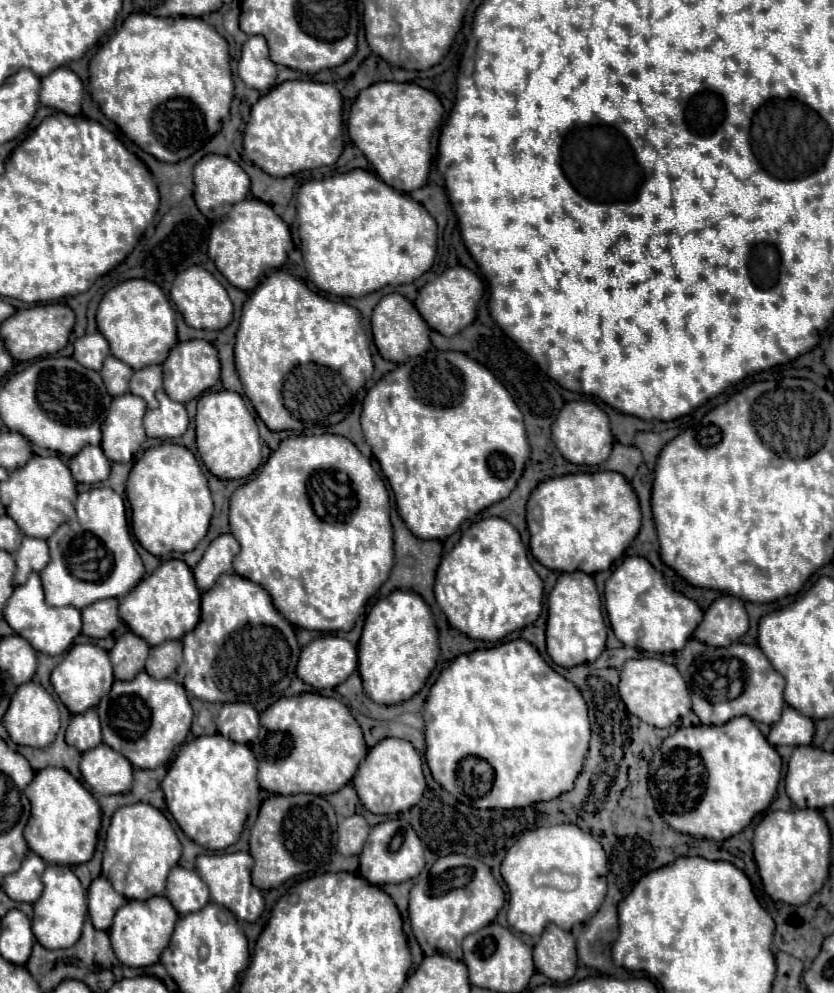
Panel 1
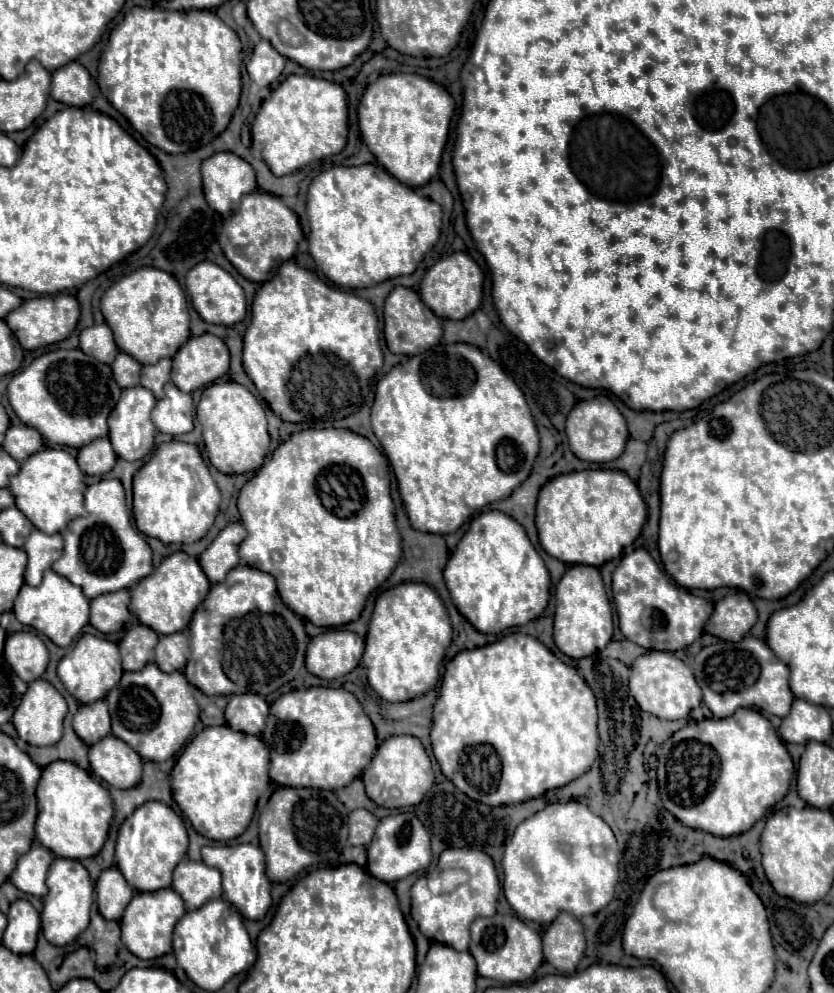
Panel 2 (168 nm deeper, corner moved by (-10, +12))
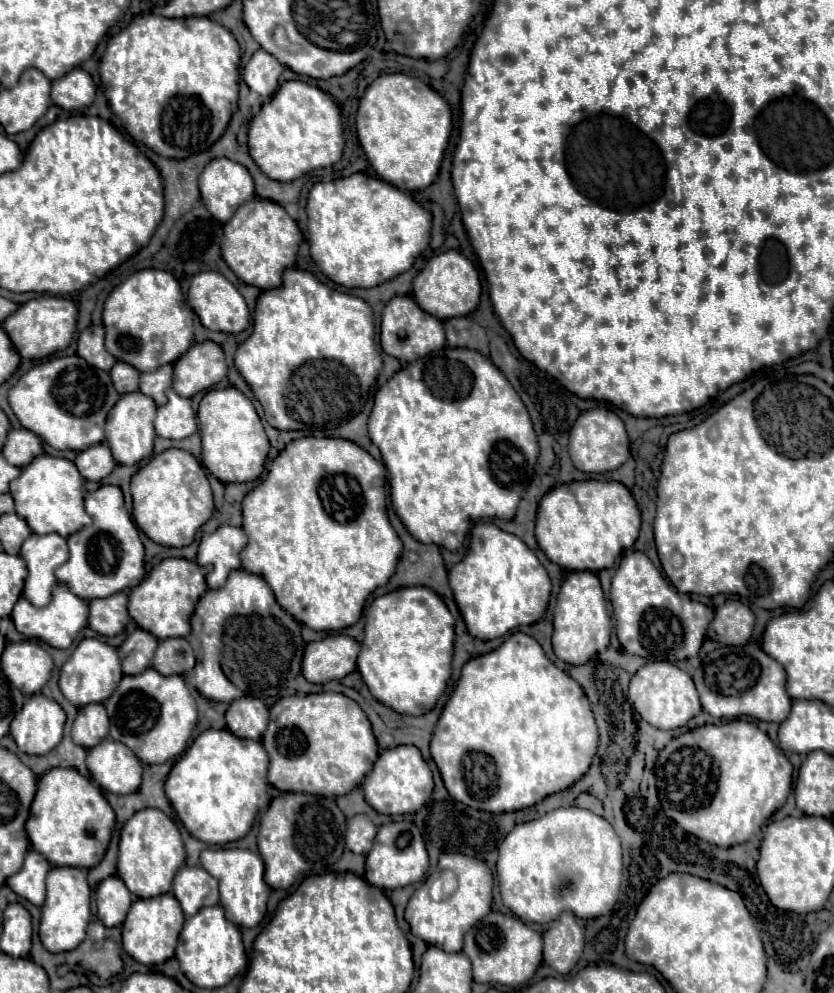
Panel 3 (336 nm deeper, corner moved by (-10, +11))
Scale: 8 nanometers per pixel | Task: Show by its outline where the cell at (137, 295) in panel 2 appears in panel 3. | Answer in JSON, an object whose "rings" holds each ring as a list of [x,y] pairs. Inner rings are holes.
{"rings":[[[142,269],[118,285],[104,303],[106,349],[116,361],[128,363],[140,373],[174,363],[192,345],[192,309],[186,305],[180,283],[172,273]]]}

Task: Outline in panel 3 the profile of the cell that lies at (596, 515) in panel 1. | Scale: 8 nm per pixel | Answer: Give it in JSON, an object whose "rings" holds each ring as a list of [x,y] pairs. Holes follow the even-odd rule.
{"rings":[[[572,481],[548,491],[538,505],[535,537],[546,557],[568,571],[592,571],[615,566],[640,531],[640,511],[632,493],[616,481]]]}

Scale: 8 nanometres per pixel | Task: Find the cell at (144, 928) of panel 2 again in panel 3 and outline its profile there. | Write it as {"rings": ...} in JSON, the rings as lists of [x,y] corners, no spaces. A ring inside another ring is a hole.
{"rings":[[[170,893],[152,897],[152,899],[136,899],[128,911],[128,917],[122,925],[122,945],[124,951],[144,965],[160,965],[174,957],[176,941],[184,923],[184,913],[180,903]]]}

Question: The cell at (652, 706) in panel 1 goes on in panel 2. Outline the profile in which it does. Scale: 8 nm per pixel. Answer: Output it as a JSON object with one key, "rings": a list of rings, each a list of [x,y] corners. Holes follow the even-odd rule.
{"rings":[[[650,650],[634,660],[630,670],[630,692],[644,712],[664,720],[686,718],[688,712],[702,702],[702,690],[696,684],[690,666],[676,658],[672,652],[658,650]]]}

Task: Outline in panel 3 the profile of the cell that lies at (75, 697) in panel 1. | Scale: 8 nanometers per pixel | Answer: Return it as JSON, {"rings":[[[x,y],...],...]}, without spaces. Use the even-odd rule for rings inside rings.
{"rings":[[[82,639],[76,647],[76,651],[70,655],[70,659],[64,663],[60,669],[60,691],[64,697],[76,705],[84,707],[88,703],[102,703],[106,701],[116,685],[122,679],[122,669],[120,669],[120,657],[114,647],[108,643],[102,643],[98,639]]]}

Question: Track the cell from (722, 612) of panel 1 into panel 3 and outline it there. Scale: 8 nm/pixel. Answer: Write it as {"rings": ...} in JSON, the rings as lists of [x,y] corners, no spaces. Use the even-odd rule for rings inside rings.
{"rings":[[[726,601],[724,607],[716,609],[708,627],[708,639],[718,641],[720,645],[744,645],[752,635],[752,627],[752,611],[738,601]]]}

